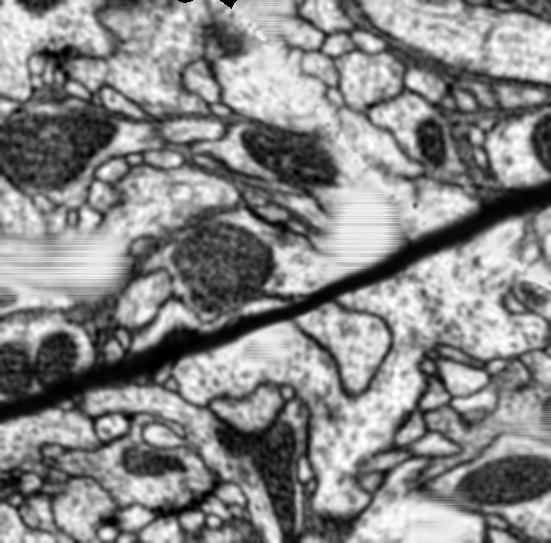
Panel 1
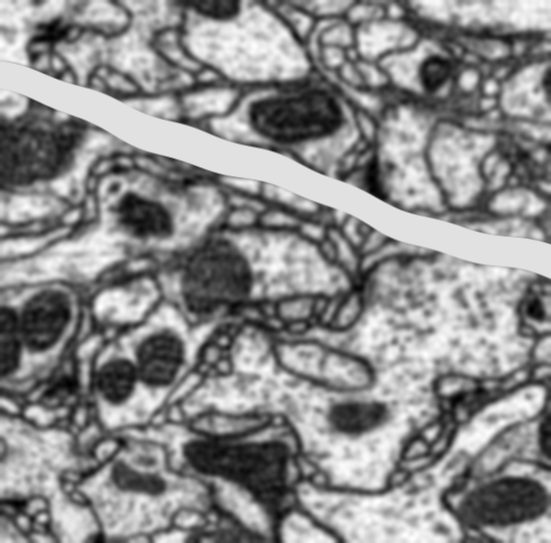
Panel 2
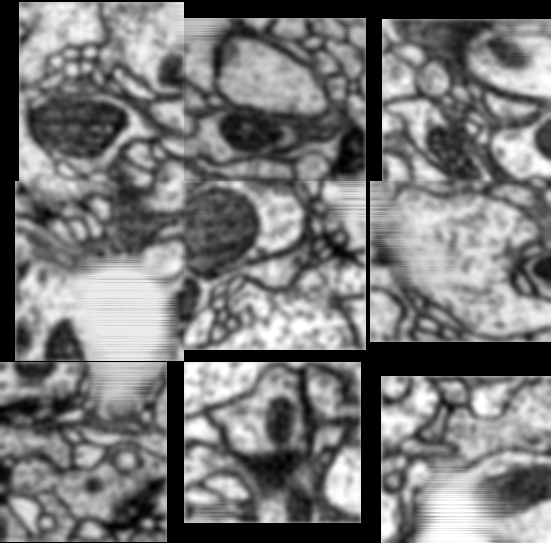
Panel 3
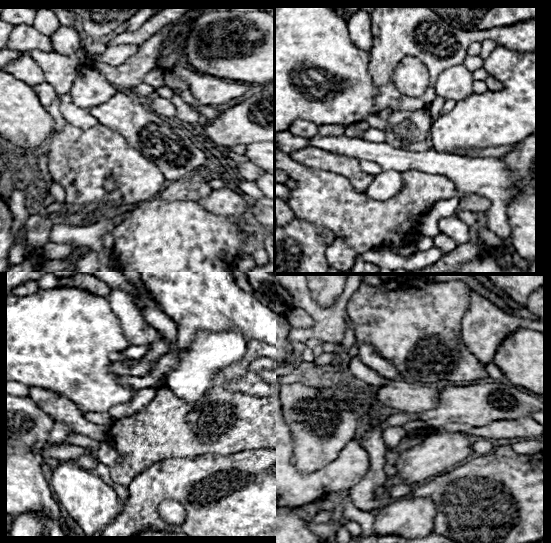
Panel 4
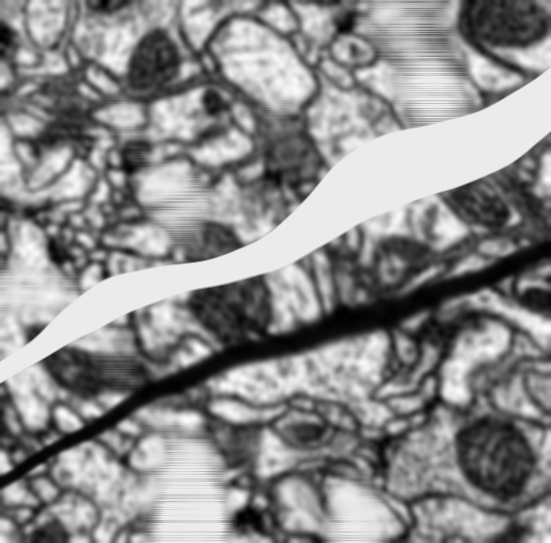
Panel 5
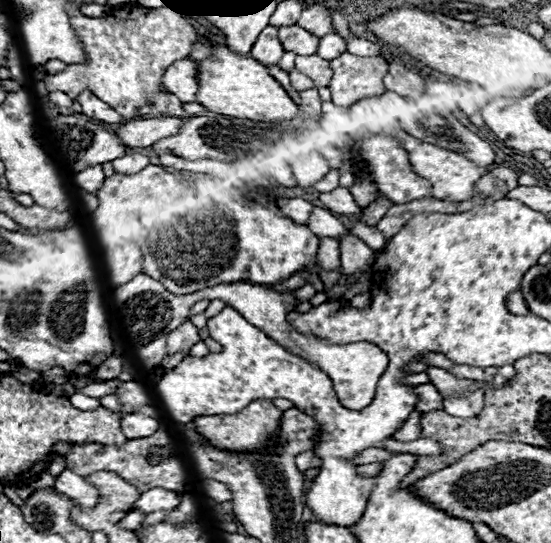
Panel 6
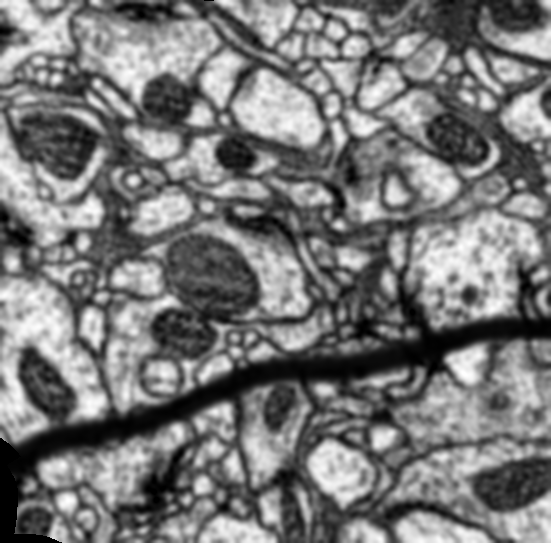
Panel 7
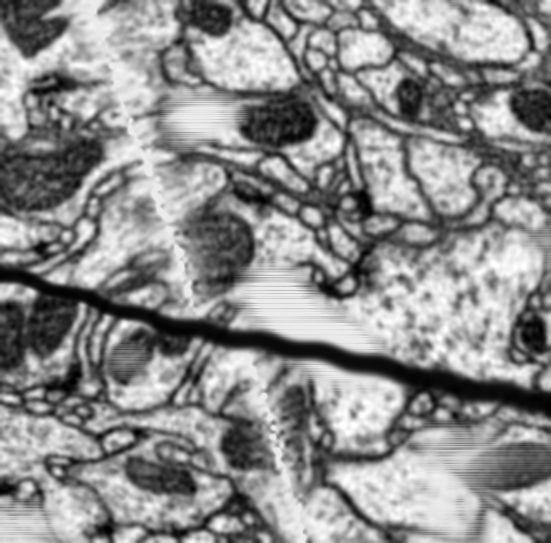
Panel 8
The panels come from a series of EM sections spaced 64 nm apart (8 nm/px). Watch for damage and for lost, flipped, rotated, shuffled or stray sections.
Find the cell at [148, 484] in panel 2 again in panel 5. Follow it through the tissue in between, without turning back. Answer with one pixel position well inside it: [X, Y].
[120, 497]

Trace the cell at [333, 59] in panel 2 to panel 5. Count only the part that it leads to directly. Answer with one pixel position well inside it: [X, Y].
[276, 14]

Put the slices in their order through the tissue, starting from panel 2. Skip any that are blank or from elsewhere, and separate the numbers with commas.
2, 8, 1, 6, 3, 7, 4, 5

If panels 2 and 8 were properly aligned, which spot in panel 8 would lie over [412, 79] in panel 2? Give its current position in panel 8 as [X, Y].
[387, 95]

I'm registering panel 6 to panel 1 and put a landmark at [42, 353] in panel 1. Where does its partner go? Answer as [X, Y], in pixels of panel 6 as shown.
[65, 290]

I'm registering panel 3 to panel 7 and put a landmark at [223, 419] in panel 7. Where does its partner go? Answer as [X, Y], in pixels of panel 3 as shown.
[217, 435]

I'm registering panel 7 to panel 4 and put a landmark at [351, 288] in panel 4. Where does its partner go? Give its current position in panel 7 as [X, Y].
[75, 8]

